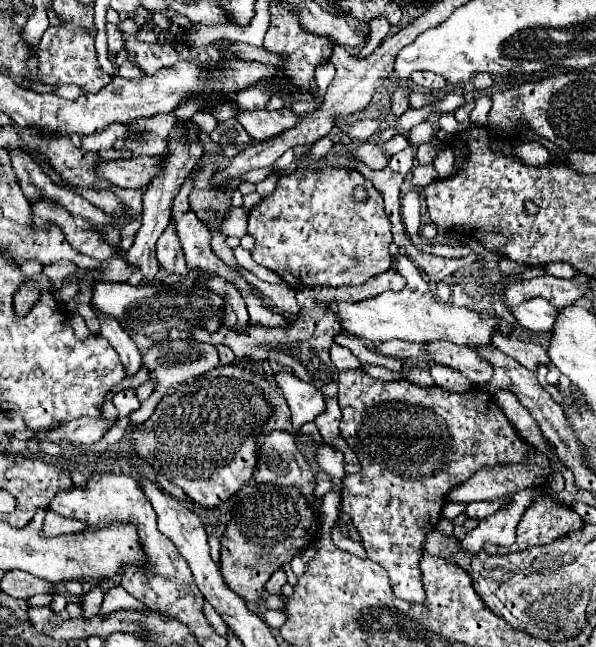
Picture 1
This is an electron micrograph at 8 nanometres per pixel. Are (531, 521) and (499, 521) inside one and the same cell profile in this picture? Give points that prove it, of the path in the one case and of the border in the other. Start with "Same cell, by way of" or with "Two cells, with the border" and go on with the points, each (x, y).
Two cells, with the border (483, 551), (487, 543), (490, 546), (503, 548), (508, 548), (508, 546), (514, 544), (518, 524), (526, 508), (540, 495), (540, 492)

